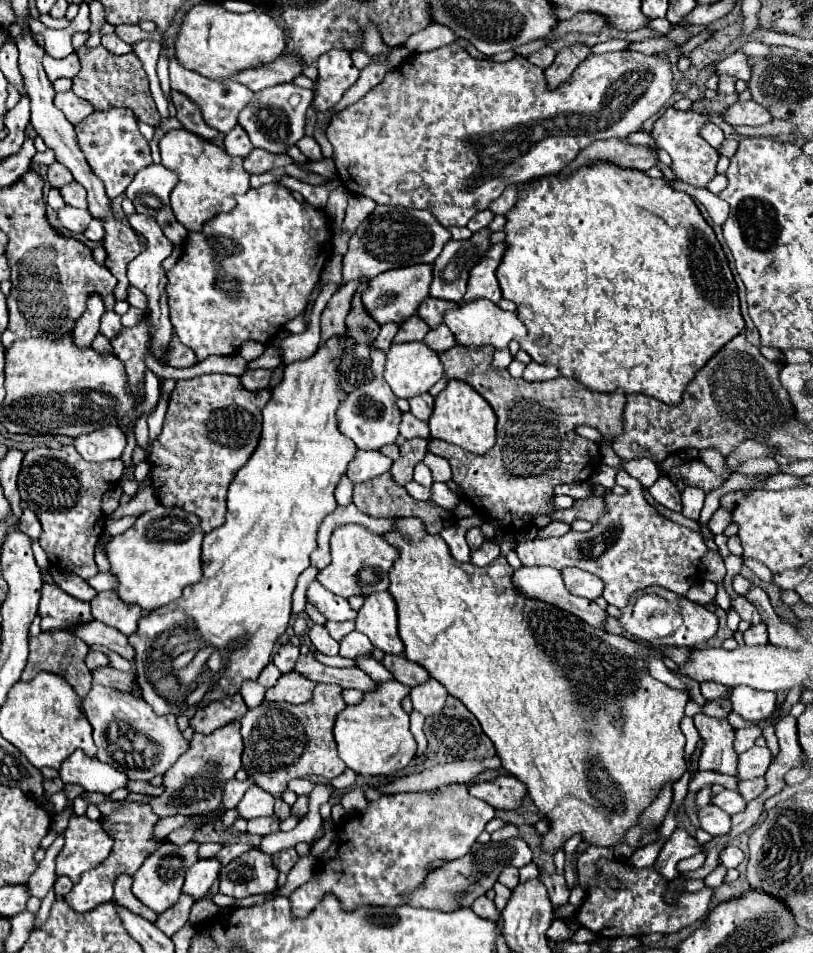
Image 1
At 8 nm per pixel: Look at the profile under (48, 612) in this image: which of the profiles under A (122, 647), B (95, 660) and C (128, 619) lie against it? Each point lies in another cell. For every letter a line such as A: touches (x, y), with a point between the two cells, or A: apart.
A: touches (81, 623)
B: apart
C: touches (90, 610)

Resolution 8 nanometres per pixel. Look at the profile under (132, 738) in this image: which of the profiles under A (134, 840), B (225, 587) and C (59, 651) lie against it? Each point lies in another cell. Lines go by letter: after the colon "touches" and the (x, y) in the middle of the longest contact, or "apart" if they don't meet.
A: apart
B: touches (154, 711)
C: touches (88, 691)

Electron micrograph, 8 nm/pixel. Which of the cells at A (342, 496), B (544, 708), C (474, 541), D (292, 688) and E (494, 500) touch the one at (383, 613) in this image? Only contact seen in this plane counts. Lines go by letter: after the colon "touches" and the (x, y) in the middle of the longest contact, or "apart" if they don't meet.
A: apart
B: touches (397, 620)
C: apart
D: apart
E: apart

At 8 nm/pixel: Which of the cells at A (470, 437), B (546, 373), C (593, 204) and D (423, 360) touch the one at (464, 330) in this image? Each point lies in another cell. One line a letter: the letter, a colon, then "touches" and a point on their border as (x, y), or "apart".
A: apart
B: apart
C: touches (523, 325)
D: apart

